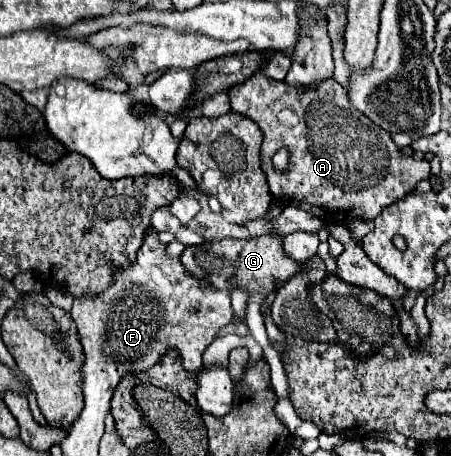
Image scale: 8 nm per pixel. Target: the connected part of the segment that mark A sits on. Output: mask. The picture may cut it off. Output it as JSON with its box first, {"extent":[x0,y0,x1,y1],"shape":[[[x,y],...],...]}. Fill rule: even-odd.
{"extent":[228,74,430,224],"shape":[[[254,74],[254,76],[250,76],[248,80],[244,80],[242,84],[236,84],[236,86],[232,86],[230,90],[228,90],[228,94],[230,94],[230,104],[232,104],[232,110],[236,112],[236,114],[242,114],[242,116],[246,116],[246,118],[250,118],[252,122],[256,122],[258,124],[258,128],[262,130],[262,134],[264,134],[264,142],[262,142],[262,170],[266,172],[266,178],[268,178],[268,184],[270,184],[270,192],[272,192],[272,196],[274,196],[274,200],[276,202],[280,202],[282,206],[296,206],[296,208],[300,208],[300,210],[306,210],[306,212],[314,212],[314,216],[316,218],[320,218],[324,224],[348,224],[350,220],[354,220],[354,218],[362,218],[362,220],[374,220],[386,206],[390,206],[392,202],[396,202],[396,200],[400,200],[400,198],[404,198],[406,194],[410,194],[412,190],[414,190],[414,186],[420,182],[420,180],[424,180],[424,178],[430,178],[430,164],[428,164],[428,160],[414,160],[412,156],[404,156],[404,152],[394,144],[394,140],[390,138],[390,134],[386,132],[386,130],[380,130],[380,126],[376,126],[370,118],[366,118],[364,114],[360,114],[356,108],[352,108],[350,106],[350,102],[348,102],[348,96],[346,96],[346,90],[336,82],[336,80],[324,80],[320,86],[316,86],[316,88],[304,88],[304,90],[296,90],[296,88],[292,88],[292,86],[288,86],[286,82],[278,82],[278,80],[272,80],[272,78],[268,78],[268,76],[264,76],[264,74]],[[282,108],[292,108],[298,116],[300,116],[300,124],[296,126],[296,128],[286,128],[286,126],[282,126],[280,122],[278,122],[278,112],[282,110]],[[280,148],[286,148],[288,150],[288,154],[290,154],[290,160],[288,160],[288,168],[286,170],[276,170],[274,166],[272,166],[272,156],[280,150]]]}

